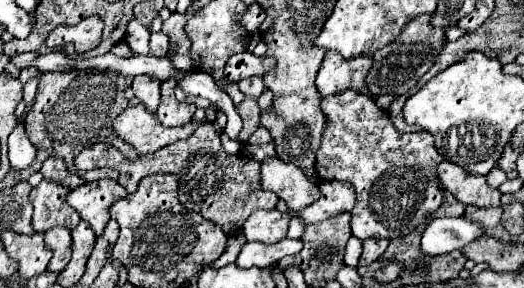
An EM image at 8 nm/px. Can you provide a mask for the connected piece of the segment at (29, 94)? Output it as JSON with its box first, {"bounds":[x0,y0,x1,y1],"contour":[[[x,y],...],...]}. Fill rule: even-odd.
{"bounds":[23,72,42,108],"contour":[[[40,72],[40,74],[38,74],[38,76],[36,76],[36,78],[32,78],[32,80],[29,80],[24,85],[23,99],[25,100],[24,102],[27,106],[27,108],[30,108],[33,104],[41,75],[42,75],[42,73]]]}

